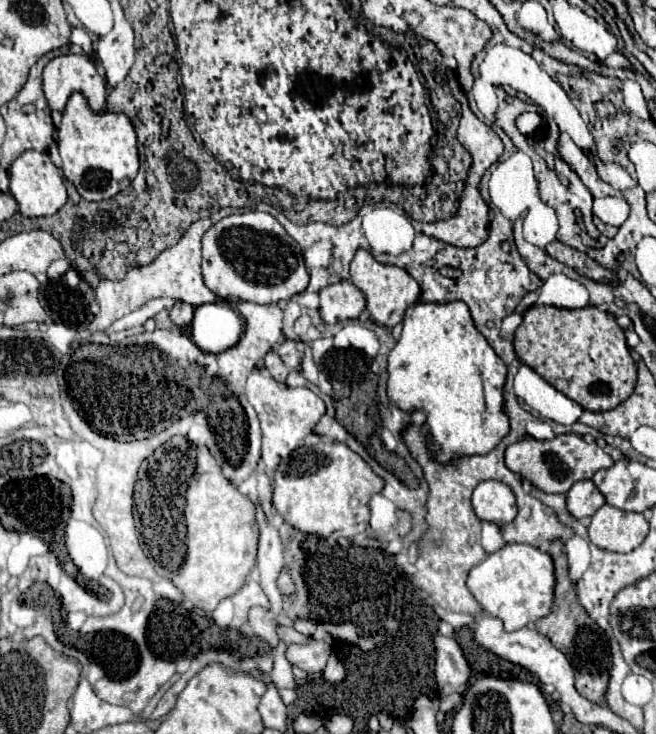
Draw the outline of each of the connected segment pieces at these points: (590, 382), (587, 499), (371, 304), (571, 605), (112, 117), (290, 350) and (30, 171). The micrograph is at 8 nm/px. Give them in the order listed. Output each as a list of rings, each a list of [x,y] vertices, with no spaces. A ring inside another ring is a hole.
[[[531,306],[525,312],[521,326],[515,330],[515,352],[517,358],[541,374],[553,388],[563,392],[567,398],[579,402],[585,410],[603,412],[611,410],[633,394],[637,382],[637,366],[631,358],[625,334],[617,324],[615,316],[601,312],[597,306],[585,306],[579,310],[565,310],[557,306]]]
[[[581,480],[567,492],[567,510],[577,520],[589,520],[603,504],[605,496],[591,480]]]
[[[359,248],[353,262],[351,262],[351,278],[353,284],[357,284],[365,298],[367,298],[367,310],[369,310],[369,318],[375,324],[383,324],[393,328],[395,324],[399,324],[403,320],[403,314],[407,310],[409,304],[415,304],[419,300],[421,288],[417,284],[417,280],[403,268],[393,266],[393,264],[381,264],[373,258],[373,254],[365,248]]]
[[[555,538],[551,542],[549,554],[555,562],[555,576],[557,576],[557,586],[555,586],[555,604],[549,616],[541,618],[537,622],[537,630],[549,636],[553,640],[553,646],[561,648],[569,662],[575,668],[575,688],[585,696],[587,700],[595,704],[605,704],[605,694],[609,686],[609,674],[611,674],[611,648],[609,648],[609,638],[607,634],[597,626],[597,622],[585,612],[585,608],[579,604],[577,590],[569,578],[569,566],[567,566],[567,552],[563,540]]]
[[[73,92],[57,126],[61,170],[85,200],[103,200],[123,192],[139,170],[137,132],[125,114],[93,112],[81,92]]]
[[[285,340],[281,346],[275,348],[279,352],[279,356],[285,360],[285,364],[291,370],[299,370],[301,368],[301,360],[303,360],[303,352],[299,348],[299,340]]]
[[[27,150],[23,152],[9,168],[9,178],[11,178],[11,194],[15,196],[19,204],[19,212],[27,218],[39,218],[39,216],[53,216],[67,200],[67,190],[65,182],[57,170],[57,166],[51,162],[47,152],[37,152],[37,150]]]

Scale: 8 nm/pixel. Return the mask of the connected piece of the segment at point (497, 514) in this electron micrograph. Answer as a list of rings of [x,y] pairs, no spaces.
[[[485,480],[473,490],[473,510],[481,520],[505,526],[517,516],[515,494],[505,482]]]

